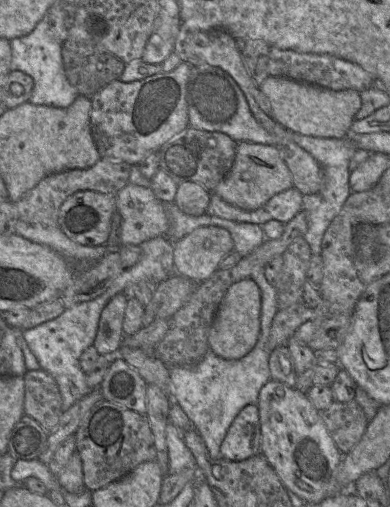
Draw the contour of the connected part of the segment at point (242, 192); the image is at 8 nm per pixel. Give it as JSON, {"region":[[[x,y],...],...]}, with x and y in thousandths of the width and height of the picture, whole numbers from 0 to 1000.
{"region":[[[621,278],[610,282],[595,331],[544,381],[554,381],[577,396],[618,412],[656,414],[685,400],[708,383],[744,371],[751,371],[749,345],[708,288]]]}

